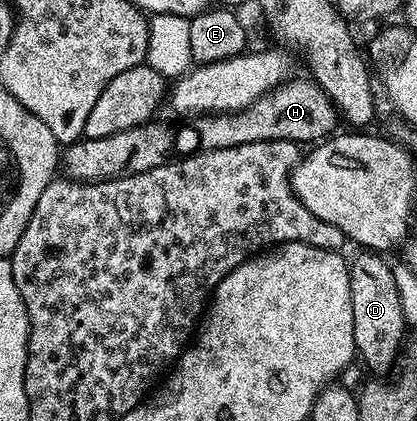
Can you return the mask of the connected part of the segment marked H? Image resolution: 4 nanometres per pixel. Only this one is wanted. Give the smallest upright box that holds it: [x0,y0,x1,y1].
[178,76,340,155]

